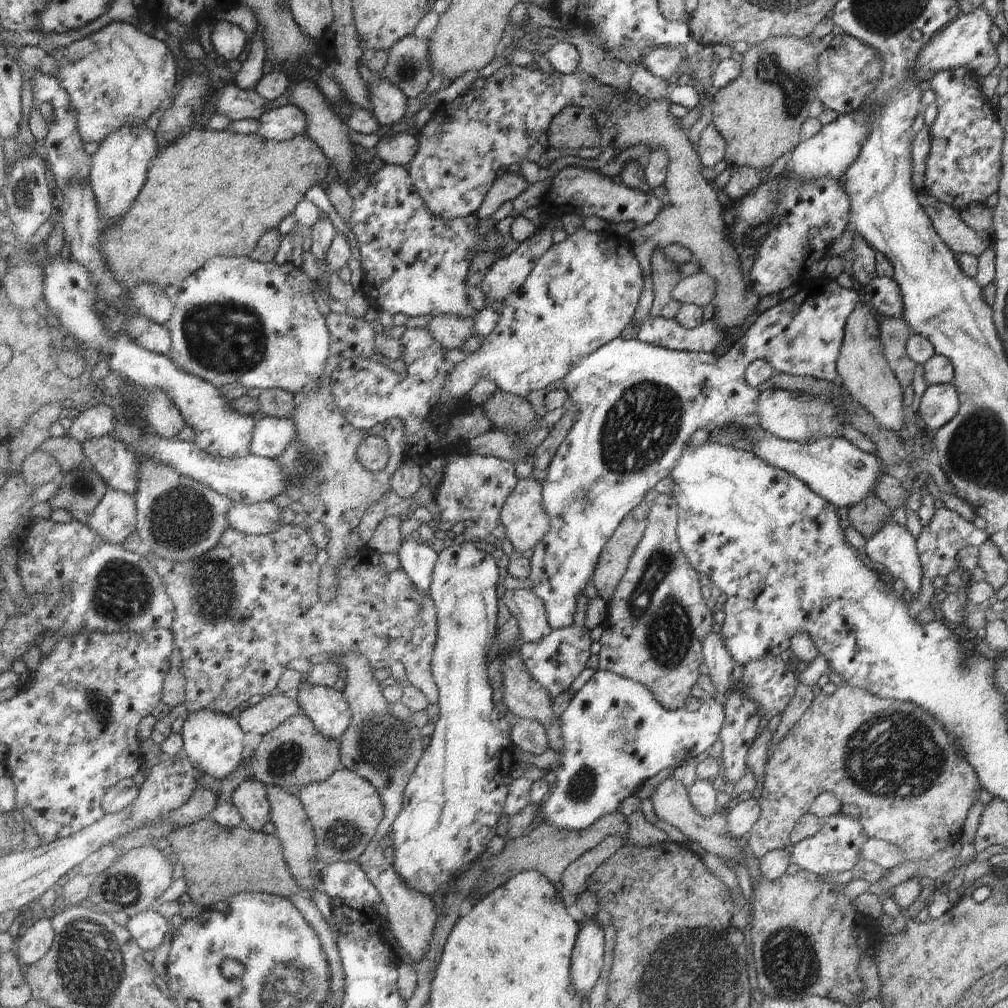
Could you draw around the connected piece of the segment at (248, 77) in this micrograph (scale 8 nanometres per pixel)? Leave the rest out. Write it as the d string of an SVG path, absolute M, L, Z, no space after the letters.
M259 27L259 32L251 36L250 53L233 82L243 90L256 90L257 84L263 78L263 66L267 58L267 44L263 40L263 29Z

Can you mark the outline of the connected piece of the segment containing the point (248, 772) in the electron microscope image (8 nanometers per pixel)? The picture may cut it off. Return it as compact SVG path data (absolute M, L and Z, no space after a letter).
M307 714L288 718L275 730L264 734L255 749L252 763L244 763L227 779L219 783L218 804L232 800L233 793L246 780L259 780L266 785L281 788L306 787L308 784L322 783L329 780L338 770L343 770L340 756L340 744L335 739L325 736L316 728L314 721Z

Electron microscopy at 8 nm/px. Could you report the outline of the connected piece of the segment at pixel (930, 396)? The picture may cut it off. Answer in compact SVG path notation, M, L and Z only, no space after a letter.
M953 384L926 385L916 413L923 420L925 432L932 434L955 416L959 408L957 391Z

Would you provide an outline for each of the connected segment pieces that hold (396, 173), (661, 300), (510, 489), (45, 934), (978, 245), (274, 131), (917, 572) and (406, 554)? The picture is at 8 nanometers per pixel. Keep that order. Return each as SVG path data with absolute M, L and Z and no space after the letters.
M384 163L383 166L377 170L374 174L370 175L370 181L364 193L356 197L353 200L352 213L349 219L349 231L355 239L355 244L358 246L359 260L363 270L363 276L361 278L361 286L359 290L365 293L365 296L373 302L373 305L378 310L387 310L391 315L402 316L432 316L439 314L457 314L457 316L477 317L478 310L475 310L471 304L469 304L469 298L467 297L467 278L470 274L470 266L472 258L477 250L477 244L481 242L479 240L479 234L475 230L471 230L471 226L467 222L475 220L473 224L477 226L477 218L473 218L473 215L469 215L465 218L455 218L453 220L445 220L441 216L435 216L427 208L426 201L423 200L421 194L417 192L417 188L414 185L414 180L410 176L410 172L405 170L401 165L391 165Z
M655 248L651 258L654 299L649 316L675 319L682 303L673 298L675 287L682 281L679 265L671 262L662 248Z
M469 452L466 455L453 454L445 460L447 466L443 482L437 488L434 497L440 509L439 519L436 522L438 528L447 532L458 529L465 520L472 520L485 528L491 526L491 532L497 536L498 541L507 538L501 511L519 484L519 478L515 474L516 464L495 456L483 456L479 452Z
M39 917L27 928L25 934L16 940L15 950L22 965L28 967L43 960L54 947L55 929L51 918Z
M918 191L919 204L929 218L937 236L954 252L967 253L978 257L981 252L992 247L992 234L971 230L960 219L956 209L935 200L926 191Z
M293 103L267 111L260 119L257 132L263 138L275 141L288 141L296 136L307 135L307 116Z
M889 520L883 523L875 536L866 539L864 543L869 558L872 551L883 550L880 568L889 574L892 580L901 580L904 589L909 590L913 597L919 592L922 577L915 542L905 527Z
M414 536L405 538L398 552L398 558L407 576L414 581L419 592L425 592L431 596L431 584L433 582L433 572L439 555L433 547L427 544L420 544L419 539Z

